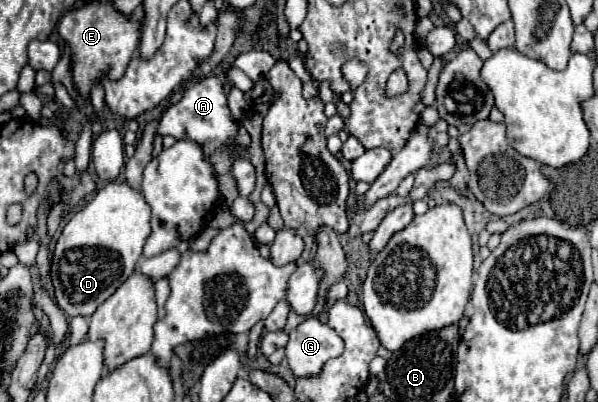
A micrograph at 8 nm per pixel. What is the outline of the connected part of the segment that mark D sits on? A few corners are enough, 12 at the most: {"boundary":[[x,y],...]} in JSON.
{"boundary":[[108,181],[68,219],[52,283],[92,315],[134,273],[150,205]]}

